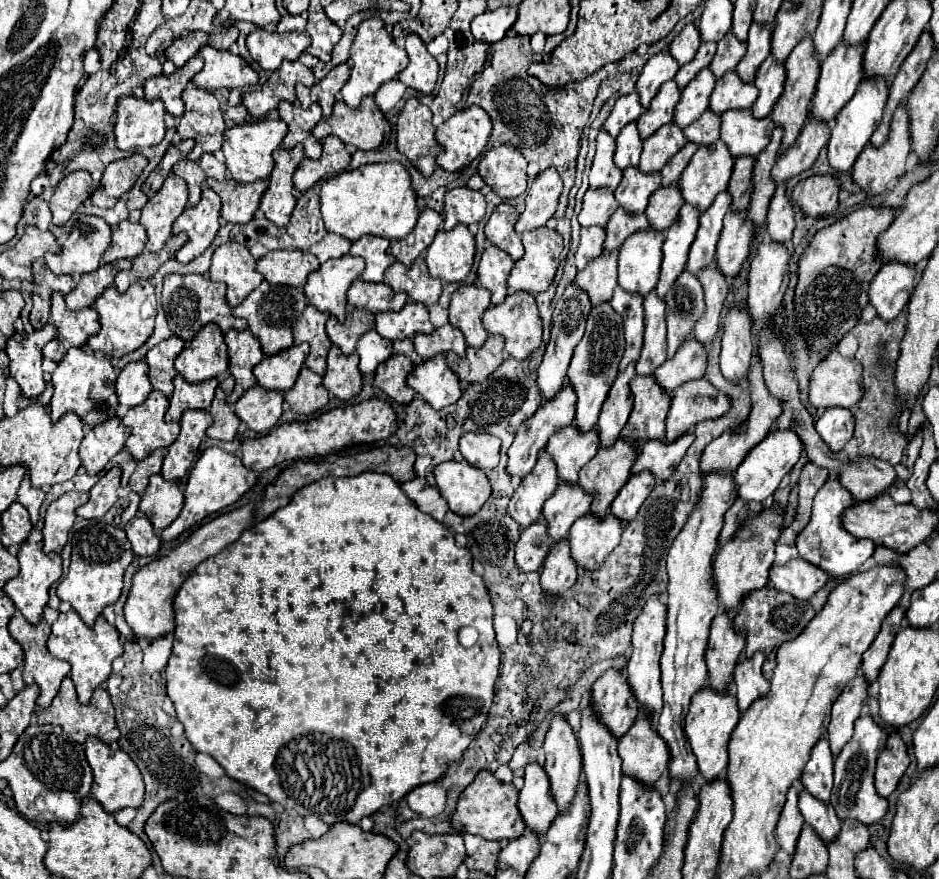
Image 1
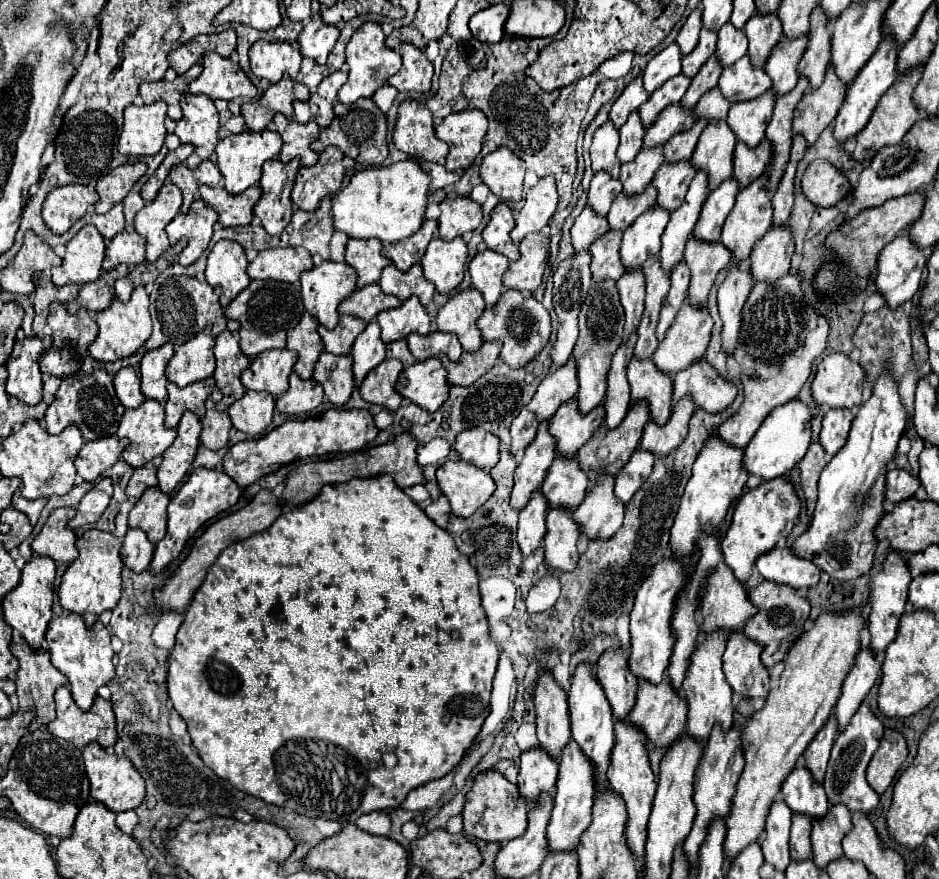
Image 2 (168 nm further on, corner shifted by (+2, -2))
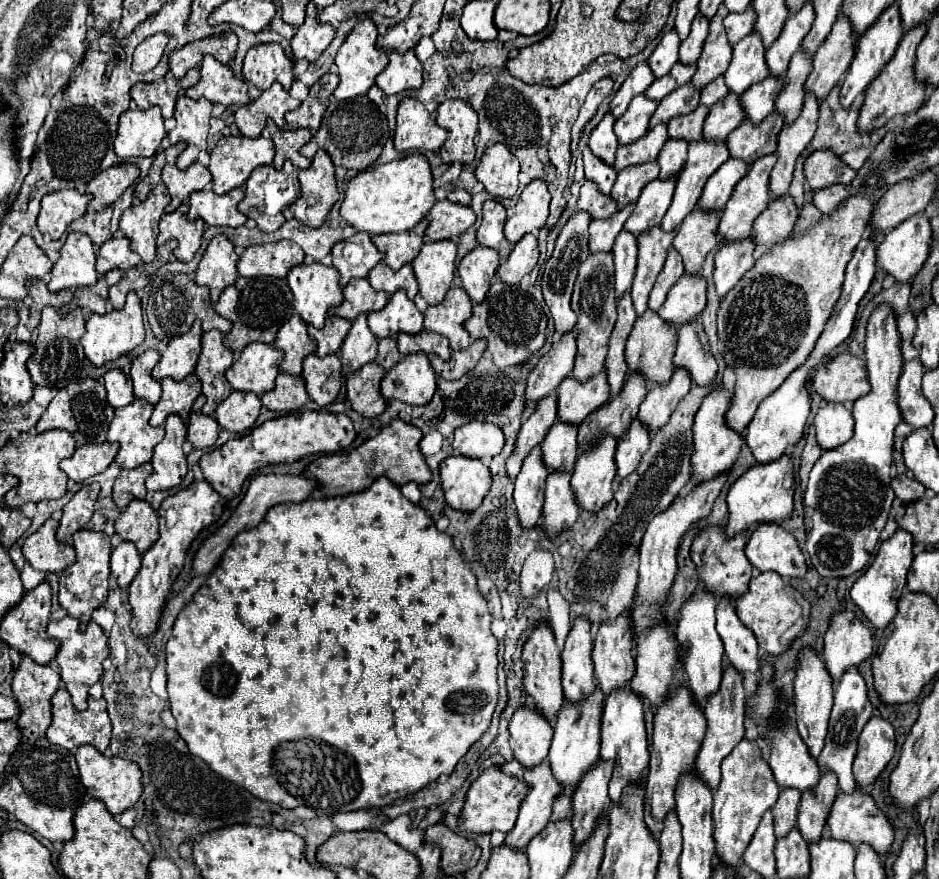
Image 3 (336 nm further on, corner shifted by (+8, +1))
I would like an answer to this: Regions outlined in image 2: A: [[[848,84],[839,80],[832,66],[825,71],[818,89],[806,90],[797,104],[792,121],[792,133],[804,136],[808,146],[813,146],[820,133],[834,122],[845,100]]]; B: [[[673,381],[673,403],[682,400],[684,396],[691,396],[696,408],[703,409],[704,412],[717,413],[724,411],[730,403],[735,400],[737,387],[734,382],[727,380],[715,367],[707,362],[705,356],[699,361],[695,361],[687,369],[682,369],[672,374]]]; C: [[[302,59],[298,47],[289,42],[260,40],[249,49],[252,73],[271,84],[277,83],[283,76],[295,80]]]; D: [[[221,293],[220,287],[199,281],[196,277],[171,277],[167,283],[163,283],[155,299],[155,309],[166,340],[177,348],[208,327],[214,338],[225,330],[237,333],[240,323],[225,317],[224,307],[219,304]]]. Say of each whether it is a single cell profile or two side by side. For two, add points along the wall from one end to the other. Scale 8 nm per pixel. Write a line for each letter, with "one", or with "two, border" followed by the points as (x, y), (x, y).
A: one
B: one
C: one
D: one

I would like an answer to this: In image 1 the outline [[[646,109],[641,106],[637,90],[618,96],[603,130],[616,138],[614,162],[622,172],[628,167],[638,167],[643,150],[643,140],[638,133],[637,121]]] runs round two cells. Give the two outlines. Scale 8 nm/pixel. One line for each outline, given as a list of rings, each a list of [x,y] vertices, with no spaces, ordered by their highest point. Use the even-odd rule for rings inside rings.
[[[637,90],[622,97],[619,95],[602,128],[611,137],[616,138],[628,123],[637,122],[645,112],[646,109],[641,106]]]
[[[637,122],[628,123],[616,137],[614,162],[622,172],[628,167],[638,167],[643,150],[643,140],[638,133]]]

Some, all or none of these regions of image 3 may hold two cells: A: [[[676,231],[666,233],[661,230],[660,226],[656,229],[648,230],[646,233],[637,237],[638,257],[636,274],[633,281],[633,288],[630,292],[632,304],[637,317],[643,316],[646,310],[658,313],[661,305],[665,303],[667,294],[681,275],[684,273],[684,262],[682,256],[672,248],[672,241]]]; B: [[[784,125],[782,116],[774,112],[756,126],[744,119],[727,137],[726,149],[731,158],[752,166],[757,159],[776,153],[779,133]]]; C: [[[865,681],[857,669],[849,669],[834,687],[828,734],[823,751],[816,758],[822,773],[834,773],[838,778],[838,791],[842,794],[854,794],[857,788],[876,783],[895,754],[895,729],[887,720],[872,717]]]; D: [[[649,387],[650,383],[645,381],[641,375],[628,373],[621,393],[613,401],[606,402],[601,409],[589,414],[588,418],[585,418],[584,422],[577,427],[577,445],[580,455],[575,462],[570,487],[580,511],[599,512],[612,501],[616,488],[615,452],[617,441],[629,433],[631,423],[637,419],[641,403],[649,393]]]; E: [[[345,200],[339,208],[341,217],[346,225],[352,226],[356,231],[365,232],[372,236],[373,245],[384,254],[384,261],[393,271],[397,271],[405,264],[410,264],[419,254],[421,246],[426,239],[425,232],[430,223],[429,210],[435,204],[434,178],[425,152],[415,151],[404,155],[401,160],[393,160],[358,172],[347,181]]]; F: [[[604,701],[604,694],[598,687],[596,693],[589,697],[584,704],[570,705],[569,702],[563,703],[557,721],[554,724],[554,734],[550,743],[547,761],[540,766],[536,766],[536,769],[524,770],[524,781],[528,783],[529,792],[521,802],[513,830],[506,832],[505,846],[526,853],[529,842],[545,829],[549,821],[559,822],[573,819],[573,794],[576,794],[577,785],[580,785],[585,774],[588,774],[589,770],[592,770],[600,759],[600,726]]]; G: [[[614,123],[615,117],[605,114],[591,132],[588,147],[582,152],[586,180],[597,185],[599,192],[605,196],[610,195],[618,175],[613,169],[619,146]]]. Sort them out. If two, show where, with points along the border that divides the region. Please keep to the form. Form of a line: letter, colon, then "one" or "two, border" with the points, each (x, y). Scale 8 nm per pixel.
A: two, border (671, 246), (648, 294), (648, 308)
B: one
C: two, border (872, 717), (860, 732), (857, 739), (855, 757), (852, 761), (852, 775), (859, 787)
D: two, border (616, 441), (611, 436), (606, 436), (591, 448), (580, 453)
E: two, border (422, 219), (404, 231), (386, 232), (372, 236)
F: two, border (547, 760), (552, 775), (561, 787), (552, 801), (550, 820)
G: two, border (588, 146), (595, 155), (612, 166)

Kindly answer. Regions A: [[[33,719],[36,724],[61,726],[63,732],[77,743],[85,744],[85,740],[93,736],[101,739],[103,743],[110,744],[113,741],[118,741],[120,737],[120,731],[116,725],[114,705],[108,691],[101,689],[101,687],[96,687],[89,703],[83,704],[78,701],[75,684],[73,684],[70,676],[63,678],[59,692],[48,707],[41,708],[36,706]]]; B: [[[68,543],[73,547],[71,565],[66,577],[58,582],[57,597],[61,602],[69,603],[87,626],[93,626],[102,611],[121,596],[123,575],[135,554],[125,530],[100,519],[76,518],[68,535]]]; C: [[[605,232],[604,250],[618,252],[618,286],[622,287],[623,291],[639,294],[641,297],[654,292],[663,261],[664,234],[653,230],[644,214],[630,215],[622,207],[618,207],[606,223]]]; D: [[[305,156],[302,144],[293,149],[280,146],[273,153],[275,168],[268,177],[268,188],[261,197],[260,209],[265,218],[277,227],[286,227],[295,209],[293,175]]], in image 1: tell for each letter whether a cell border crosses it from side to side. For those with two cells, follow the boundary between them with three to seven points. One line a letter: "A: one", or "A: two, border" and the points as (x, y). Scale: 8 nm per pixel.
A: one
B: one
C: two, border (650, 226), (631, 234), (620, 245), (618, 252)
D: one

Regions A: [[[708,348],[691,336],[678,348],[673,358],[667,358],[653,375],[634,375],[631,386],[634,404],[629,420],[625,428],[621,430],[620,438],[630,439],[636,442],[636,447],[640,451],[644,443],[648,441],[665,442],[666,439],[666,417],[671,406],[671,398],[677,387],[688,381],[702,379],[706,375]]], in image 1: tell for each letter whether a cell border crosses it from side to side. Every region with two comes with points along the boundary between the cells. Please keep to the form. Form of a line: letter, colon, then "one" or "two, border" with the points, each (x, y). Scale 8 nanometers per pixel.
A: two, border (653, 374), (654, 380), (672, 397)

